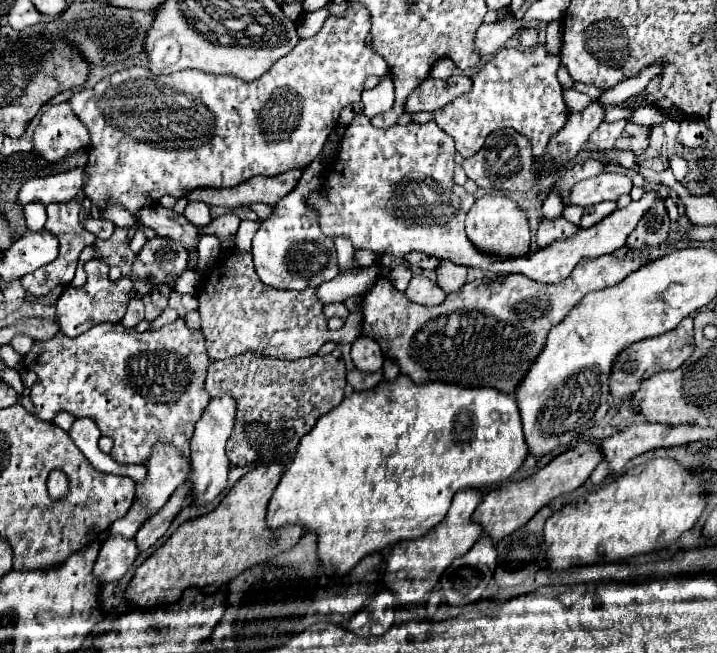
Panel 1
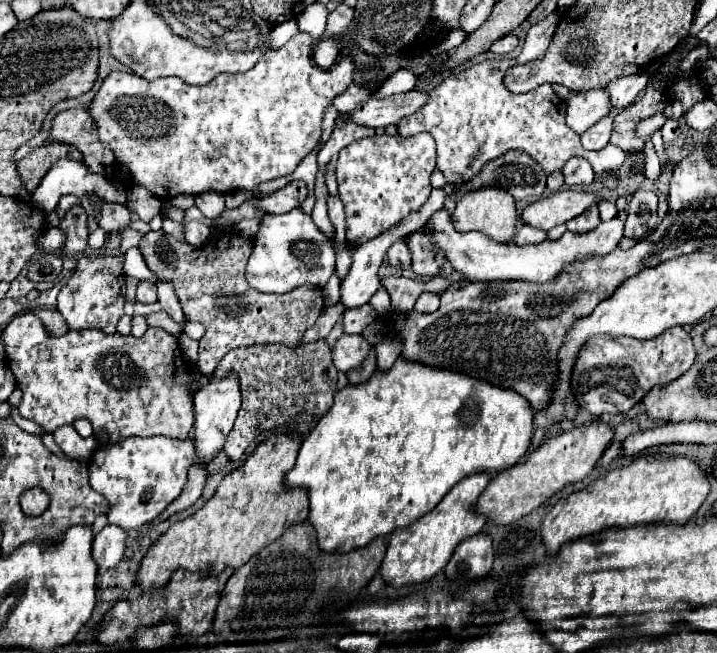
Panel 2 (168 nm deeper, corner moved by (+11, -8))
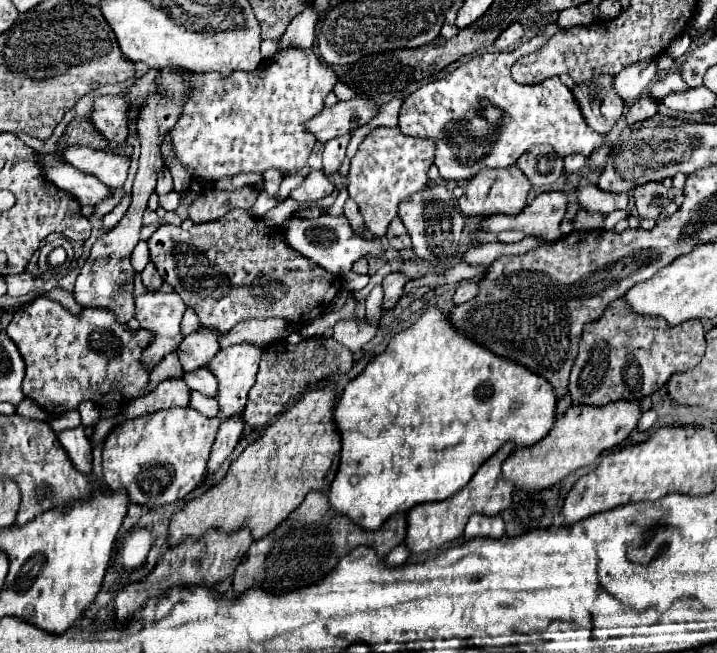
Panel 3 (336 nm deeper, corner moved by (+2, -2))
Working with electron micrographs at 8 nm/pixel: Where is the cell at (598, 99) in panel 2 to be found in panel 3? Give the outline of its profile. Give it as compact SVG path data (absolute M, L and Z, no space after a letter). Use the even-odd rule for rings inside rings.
M648 59L642 63L634 63L634 67L622 69L618 75L614 75L614 93L624 101L632 103L638 99L638 95L652 83L656 77L656 61Z

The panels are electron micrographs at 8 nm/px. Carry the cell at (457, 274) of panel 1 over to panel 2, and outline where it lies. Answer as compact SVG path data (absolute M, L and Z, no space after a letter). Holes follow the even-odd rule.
M423 227L407 237L407 245L411 251L411 269L421 277L437 277L449 275L453 271L441 247L437 247L431 237L431 229Z

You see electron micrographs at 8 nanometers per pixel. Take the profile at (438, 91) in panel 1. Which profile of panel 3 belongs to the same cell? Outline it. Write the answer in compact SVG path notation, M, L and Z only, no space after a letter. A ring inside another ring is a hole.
M354 97L350 101L340 101L334 107L322 109L312 121L306 123L306 129L314 133L322 143L326 143L328 139L352 133L366 125L372 117L378 115L378 111L378 103L364 97Z

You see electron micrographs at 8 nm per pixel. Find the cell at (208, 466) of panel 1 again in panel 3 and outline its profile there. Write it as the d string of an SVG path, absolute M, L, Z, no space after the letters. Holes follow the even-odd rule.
M232 345L220 349L206 365L218 379L218 405L224 419L242 413L248 393L256 381L262 347L258 345Z

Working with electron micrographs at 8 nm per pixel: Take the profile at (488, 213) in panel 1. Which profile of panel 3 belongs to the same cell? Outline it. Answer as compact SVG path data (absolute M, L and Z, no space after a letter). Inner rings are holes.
M518 167L506 169L486 169L480 171L474 179L464 187L464 195L458 201L458 207L464 217L490 217L490 215L516 215L526 205L526 195L530 191L530 183Z

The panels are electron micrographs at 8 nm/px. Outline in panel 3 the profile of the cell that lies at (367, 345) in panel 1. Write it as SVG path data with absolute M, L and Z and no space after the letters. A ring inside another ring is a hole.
M340 321L334 325L334 339L344 347L348 347L352 353L356 353L364 349L368 341L372 341L376 331L378 331L378 325L370 325L370 323L356 325L352 321Z

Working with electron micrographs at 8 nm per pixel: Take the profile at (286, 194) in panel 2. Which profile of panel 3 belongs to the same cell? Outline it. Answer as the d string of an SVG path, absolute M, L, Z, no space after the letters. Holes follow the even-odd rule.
M310 171L300 187L292 189L290 199L298 203L312 203L316 199L322 199L334 191L334 185L328 181L328 177L322 171Z

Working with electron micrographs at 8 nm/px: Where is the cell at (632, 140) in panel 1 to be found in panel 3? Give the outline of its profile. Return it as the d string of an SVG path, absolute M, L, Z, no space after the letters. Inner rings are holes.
M640 97L636 103L632 103L626 111L626 123L634 125L636 121L640 123L642 119L650 119L654 117L654 113L658 113L658 105L652 97Z

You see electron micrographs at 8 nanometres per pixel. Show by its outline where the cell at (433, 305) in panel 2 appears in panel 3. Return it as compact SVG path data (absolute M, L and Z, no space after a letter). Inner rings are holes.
M466 281L466 283L462 283L462 285L458 287L458 291L454 293L452 303L454 303L454 305L466 303L466 301L472 299L476 293L478 293L478 285L476 285L476 281Z

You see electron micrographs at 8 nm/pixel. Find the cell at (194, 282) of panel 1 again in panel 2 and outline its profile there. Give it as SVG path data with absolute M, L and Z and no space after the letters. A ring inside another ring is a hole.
M133 247L125 253L125 273L139 281L155 281L157 283L157 277L153 277L153 273L149 271L149 267L145 265L145 259L137 247Z

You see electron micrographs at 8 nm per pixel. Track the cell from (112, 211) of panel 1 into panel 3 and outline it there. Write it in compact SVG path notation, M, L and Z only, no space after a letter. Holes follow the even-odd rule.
M106 95L94 99L90 121L98 133L110 143L122 145L128 137L126 129L126 101L120 95Z

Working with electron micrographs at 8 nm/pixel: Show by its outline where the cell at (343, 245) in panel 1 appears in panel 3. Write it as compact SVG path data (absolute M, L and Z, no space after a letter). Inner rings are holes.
M346 133L346 135L334 137L334 139L324 143L324 167L322 167L322 171L326 175L334 175L338 171L340 163L344 161L344 155L346 155L348 139L350 139L350 135Z

